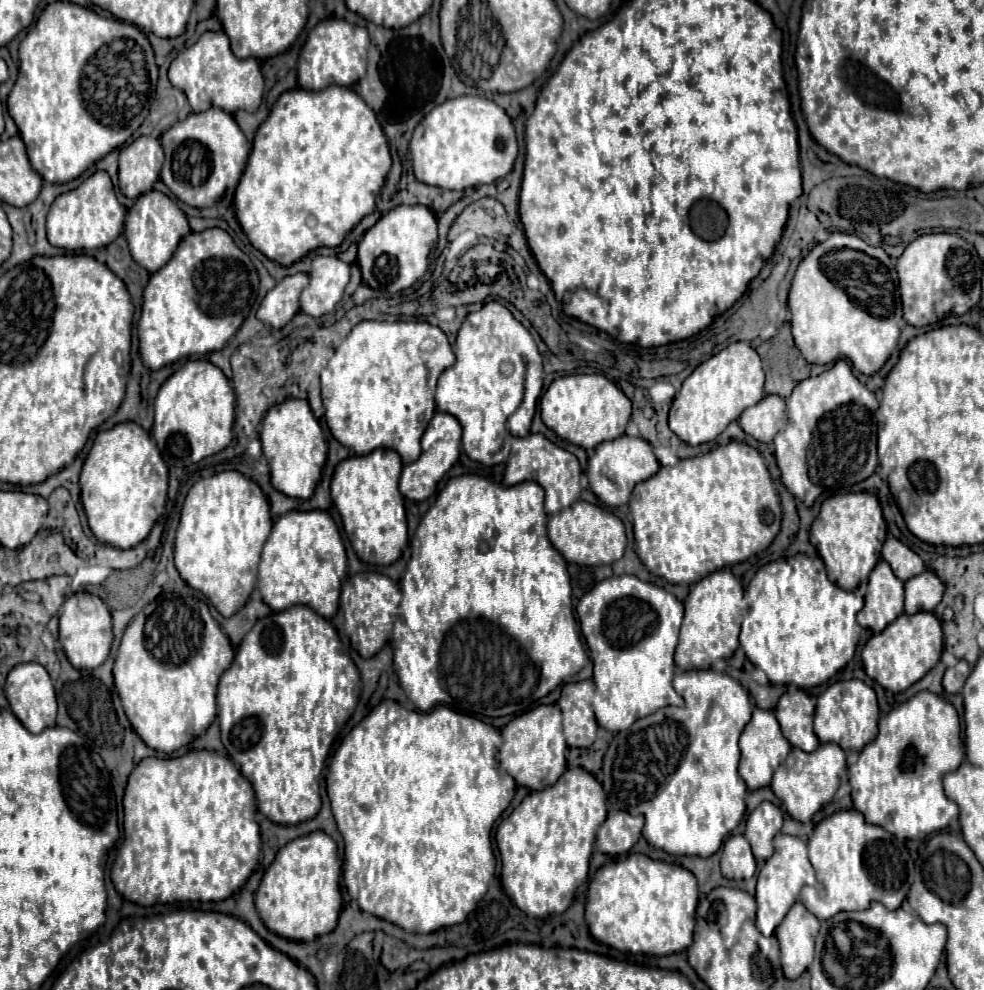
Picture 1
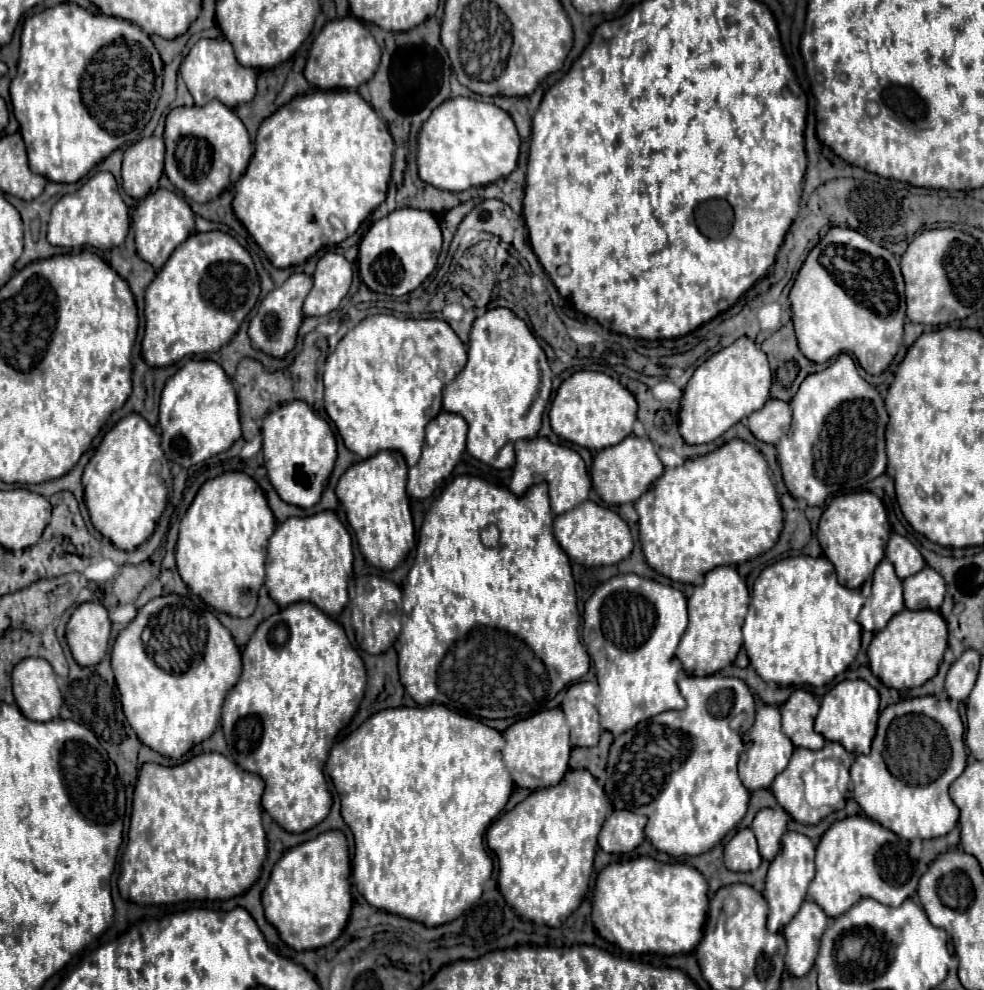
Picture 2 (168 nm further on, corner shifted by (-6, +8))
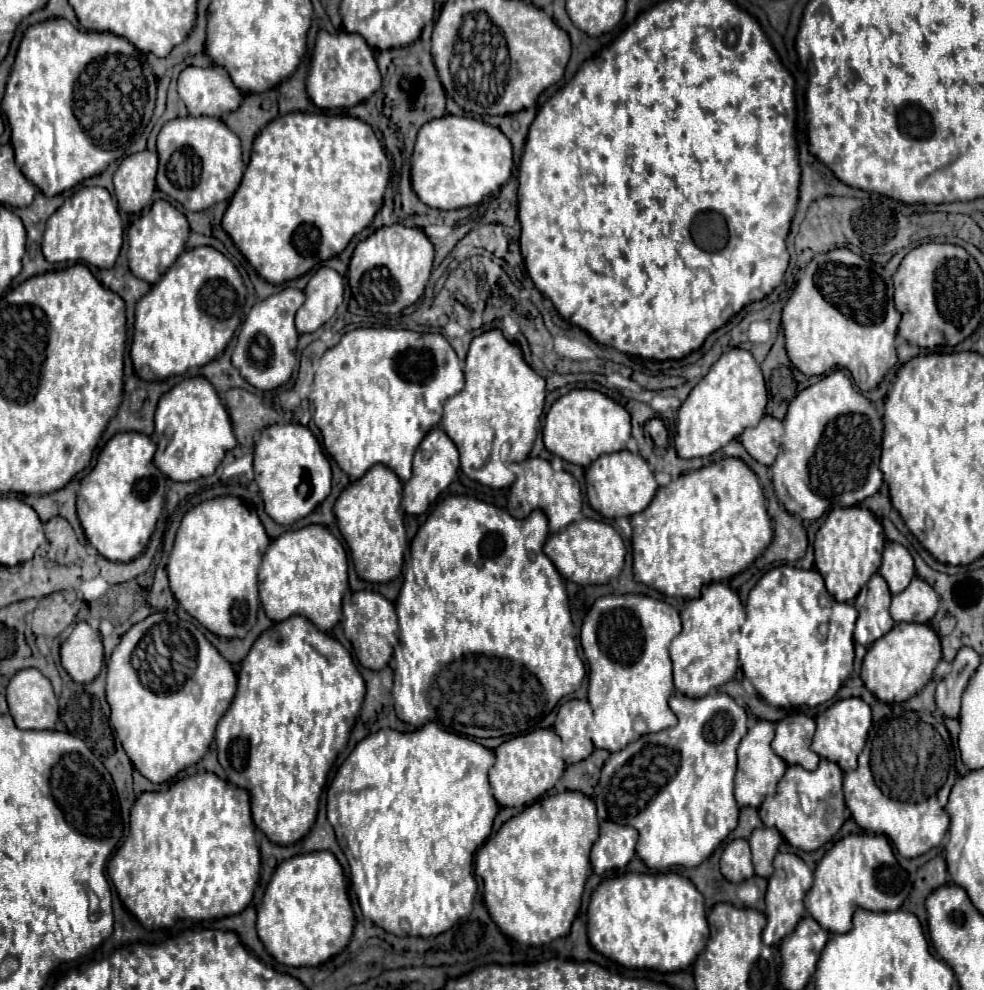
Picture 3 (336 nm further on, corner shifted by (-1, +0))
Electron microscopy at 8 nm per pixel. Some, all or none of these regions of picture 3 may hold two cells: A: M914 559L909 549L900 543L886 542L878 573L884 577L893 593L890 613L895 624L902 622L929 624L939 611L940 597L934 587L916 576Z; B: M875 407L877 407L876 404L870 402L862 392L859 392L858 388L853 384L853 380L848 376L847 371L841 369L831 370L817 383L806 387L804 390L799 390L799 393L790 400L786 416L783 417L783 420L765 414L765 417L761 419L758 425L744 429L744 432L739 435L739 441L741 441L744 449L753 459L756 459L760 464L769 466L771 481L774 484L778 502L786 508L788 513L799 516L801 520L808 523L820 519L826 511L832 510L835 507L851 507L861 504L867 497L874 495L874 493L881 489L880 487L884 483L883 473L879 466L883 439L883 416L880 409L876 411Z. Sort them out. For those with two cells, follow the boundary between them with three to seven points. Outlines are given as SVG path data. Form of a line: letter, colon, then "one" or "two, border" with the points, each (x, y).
A: two, border (915, 575), (902, 591), (893, 595)
B: two, border (783, 420), (780, 445), (770, 466)

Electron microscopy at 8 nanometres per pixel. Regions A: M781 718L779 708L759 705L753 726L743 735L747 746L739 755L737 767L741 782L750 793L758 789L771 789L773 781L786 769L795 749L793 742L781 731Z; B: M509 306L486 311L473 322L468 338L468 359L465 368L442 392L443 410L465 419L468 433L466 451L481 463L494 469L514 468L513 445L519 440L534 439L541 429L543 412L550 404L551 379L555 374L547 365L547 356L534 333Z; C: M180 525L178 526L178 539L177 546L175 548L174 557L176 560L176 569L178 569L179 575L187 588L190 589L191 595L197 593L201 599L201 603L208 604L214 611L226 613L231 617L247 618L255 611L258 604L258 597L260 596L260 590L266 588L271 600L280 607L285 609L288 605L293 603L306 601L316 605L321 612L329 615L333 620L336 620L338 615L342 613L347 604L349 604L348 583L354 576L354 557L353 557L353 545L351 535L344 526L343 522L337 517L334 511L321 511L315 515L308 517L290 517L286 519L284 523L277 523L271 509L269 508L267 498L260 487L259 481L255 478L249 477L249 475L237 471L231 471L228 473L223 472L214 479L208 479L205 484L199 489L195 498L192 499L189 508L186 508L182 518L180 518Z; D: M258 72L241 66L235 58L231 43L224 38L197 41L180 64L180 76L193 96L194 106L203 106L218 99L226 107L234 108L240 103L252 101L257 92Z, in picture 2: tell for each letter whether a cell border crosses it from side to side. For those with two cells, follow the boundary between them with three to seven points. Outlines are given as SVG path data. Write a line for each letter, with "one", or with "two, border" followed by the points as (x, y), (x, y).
A: one
B: one
C: two, border (277, 523), (267, 541), (263, 586)
D: one

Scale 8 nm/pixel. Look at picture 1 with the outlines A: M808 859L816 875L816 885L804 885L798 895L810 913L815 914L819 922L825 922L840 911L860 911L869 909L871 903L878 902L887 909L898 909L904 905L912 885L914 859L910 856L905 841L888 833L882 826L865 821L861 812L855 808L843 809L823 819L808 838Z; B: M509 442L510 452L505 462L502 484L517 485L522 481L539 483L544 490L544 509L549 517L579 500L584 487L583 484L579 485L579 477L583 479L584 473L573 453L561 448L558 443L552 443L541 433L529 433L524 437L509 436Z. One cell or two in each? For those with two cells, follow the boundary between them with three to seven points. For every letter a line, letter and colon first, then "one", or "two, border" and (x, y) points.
A: one
B: one

